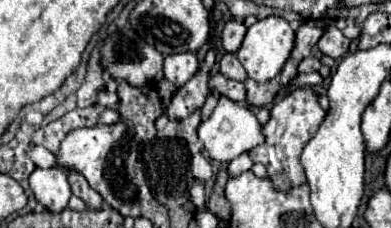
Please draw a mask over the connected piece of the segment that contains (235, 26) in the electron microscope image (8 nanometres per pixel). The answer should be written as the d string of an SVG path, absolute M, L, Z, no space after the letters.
M227 21L225 29L221 33L221 43L223 43L223 51L225 53L235 53L241 47L241 41L245 37L245 25L237 23L237 21Z

